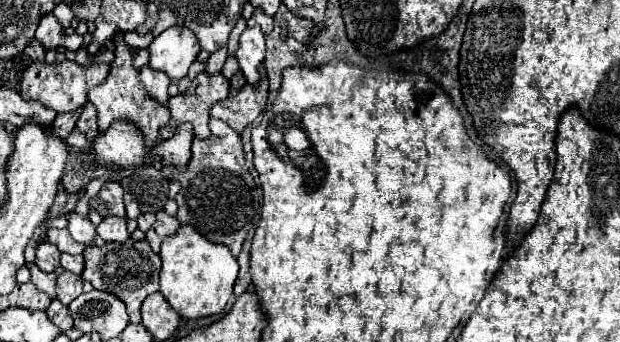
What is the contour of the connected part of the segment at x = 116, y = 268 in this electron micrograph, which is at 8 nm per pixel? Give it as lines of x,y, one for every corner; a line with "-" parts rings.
132,241
126,243
104,243
102,247
90,247
84,251
84,271
82,281
90,281
94,289
108,291
126,303
130,323
140,323
140,305
142,301
158,291
158,273
160,273
160,257
148,247
148,241

